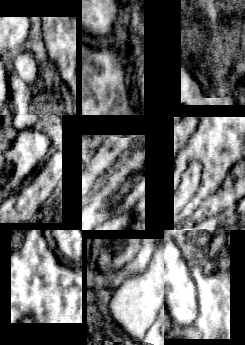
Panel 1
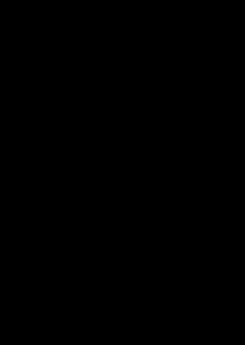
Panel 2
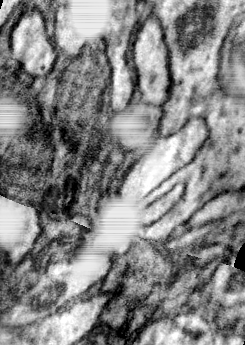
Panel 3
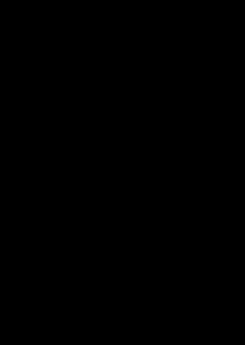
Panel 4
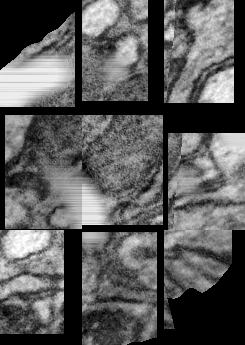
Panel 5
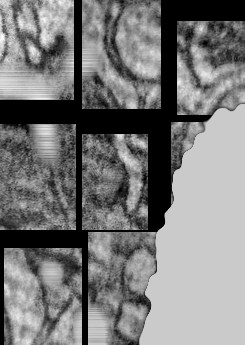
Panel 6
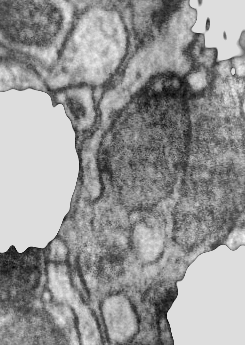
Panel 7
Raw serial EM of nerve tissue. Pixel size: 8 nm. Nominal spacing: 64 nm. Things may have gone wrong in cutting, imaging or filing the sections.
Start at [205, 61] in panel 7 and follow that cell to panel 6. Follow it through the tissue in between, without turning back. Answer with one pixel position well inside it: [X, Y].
[27, 27]

